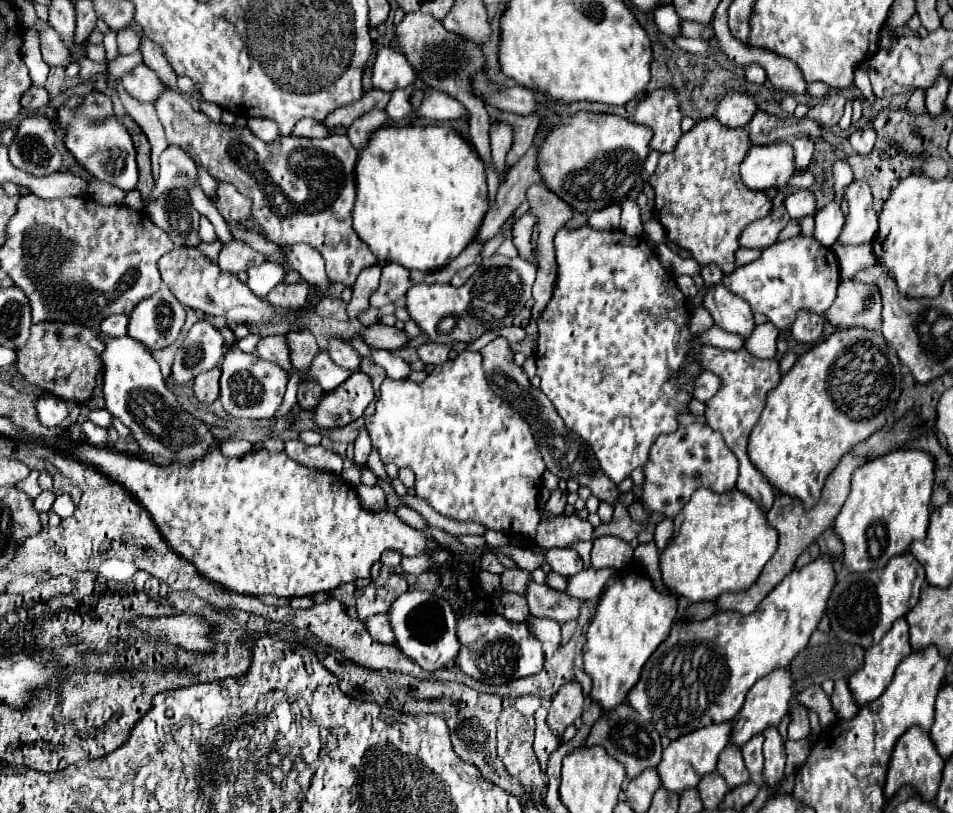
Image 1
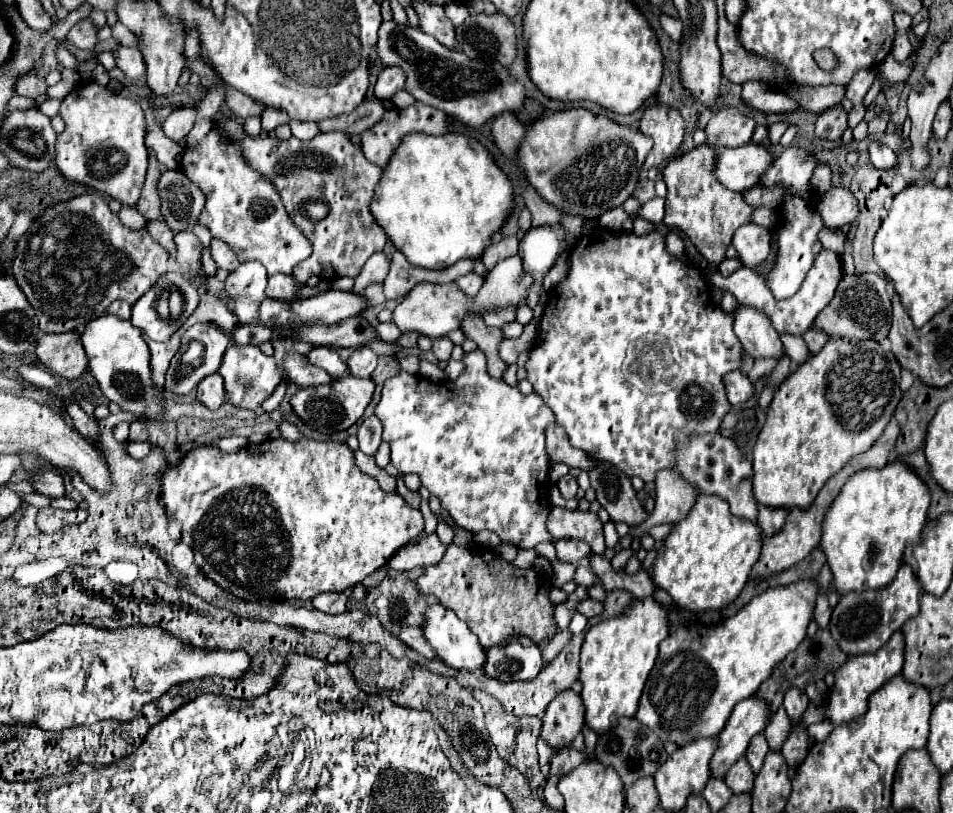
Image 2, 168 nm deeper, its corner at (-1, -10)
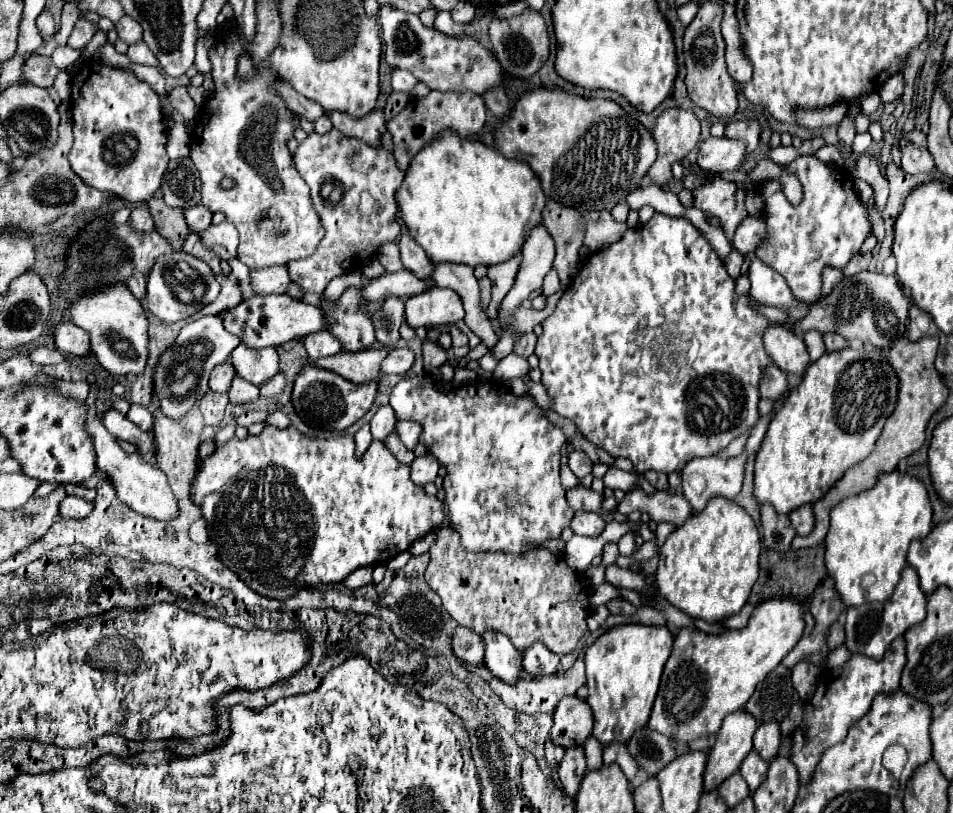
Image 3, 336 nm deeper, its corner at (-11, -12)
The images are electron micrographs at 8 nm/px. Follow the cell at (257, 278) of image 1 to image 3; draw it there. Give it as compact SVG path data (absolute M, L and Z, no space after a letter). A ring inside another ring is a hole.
M232 258L230 262L230 268L232 268L232 272L234 272L234 276L238 278L238 282L250 282L250 276L248 276L248 268L238 260L238 258Z

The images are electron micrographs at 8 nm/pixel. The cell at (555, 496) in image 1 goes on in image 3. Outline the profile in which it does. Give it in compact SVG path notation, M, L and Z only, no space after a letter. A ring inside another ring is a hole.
M570 450L568 452L568 464L570 464L572 472L578 476L578 480L582 480L586 474L592 472L592 460L580 450Z

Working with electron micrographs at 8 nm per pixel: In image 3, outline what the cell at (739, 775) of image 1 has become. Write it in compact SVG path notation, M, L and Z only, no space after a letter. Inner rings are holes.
M750 750L748 756L744 758L742 766L740 766L740 774L744 776L744 780L748 782L750 786L750 792L754 792L762 780L766 778L766 772L768 772L768 762L764 762L756 750Z

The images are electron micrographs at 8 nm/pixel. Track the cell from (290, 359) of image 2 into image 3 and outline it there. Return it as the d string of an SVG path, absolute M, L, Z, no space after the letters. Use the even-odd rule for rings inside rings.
M392 348L364 350L364 352L338 352L316 360L316 366L328 368L350 382L364 384L380 378L380 364L390 352Z

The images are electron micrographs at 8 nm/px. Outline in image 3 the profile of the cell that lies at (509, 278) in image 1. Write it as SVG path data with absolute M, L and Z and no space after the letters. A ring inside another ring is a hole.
M432 286L428 292L406 300L406 322L412 328L434 328L456 324L464 316L460 296L450 288Z

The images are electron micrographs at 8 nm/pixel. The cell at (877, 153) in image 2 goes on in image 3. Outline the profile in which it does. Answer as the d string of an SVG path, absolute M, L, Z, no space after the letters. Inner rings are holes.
M914 144L902 146L902 162L900 162L900 166L908 174L922 174L922 172L930 172L930 170L936 168L934 158L928 152L928 148L920 148L920 146L914 146Z

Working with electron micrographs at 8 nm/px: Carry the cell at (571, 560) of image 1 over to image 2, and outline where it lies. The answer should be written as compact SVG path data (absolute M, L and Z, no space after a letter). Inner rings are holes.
M558 542L554 544L556 546L556 560L560 564L582 564L588 556L590 556L590 546L586 546L586 542Z

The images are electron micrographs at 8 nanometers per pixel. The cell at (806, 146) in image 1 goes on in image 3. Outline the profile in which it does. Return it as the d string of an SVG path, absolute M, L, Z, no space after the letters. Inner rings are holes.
M798 156L788 166L804 186L804 200L800 206L792 206L778 180L760 186L760 196L764 198L762 214L766 222L766 238L756 248L756 256L784 276L796 300L812 304L820 298L822 270L844 268L850 256L856 254L862 242L872 234L872 224L860 204L848 170L826 166L816 156Z

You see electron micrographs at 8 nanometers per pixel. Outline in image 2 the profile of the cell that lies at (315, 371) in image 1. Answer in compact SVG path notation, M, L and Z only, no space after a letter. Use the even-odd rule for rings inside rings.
M318 346L308 354L310 364L326 370L332 380L338 380L348 374L348 366L338 358L338 354L328 346Z

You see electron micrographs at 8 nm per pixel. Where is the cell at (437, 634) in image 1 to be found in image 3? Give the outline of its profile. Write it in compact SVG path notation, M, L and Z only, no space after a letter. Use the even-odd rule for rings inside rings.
M500 632L482 634L486 642L486 668L506 684L516 684L524 670L522 652L510 642L508 636Z

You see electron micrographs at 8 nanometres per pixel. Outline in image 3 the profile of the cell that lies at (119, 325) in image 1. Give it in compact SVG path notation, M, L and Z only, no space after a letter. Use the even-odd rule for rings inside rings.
M134 272L128 278L128 286L132 288L132 292L136 294L136 298L144 298L146 296L146 276L140 272Z

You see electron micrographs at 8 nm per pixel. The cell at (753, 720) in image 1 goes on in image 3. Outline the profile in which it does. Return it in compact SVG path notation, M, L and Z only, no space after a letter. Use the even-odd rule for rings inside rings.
M738 710L734 714L728 714L716 734L716 742L708 752L708 762L704 770L704 790L716 790L732 772L736 772L746 758L746 752L752 750L752 736L756 732L758 722L752 720L752 716L744 716L744 710Z

